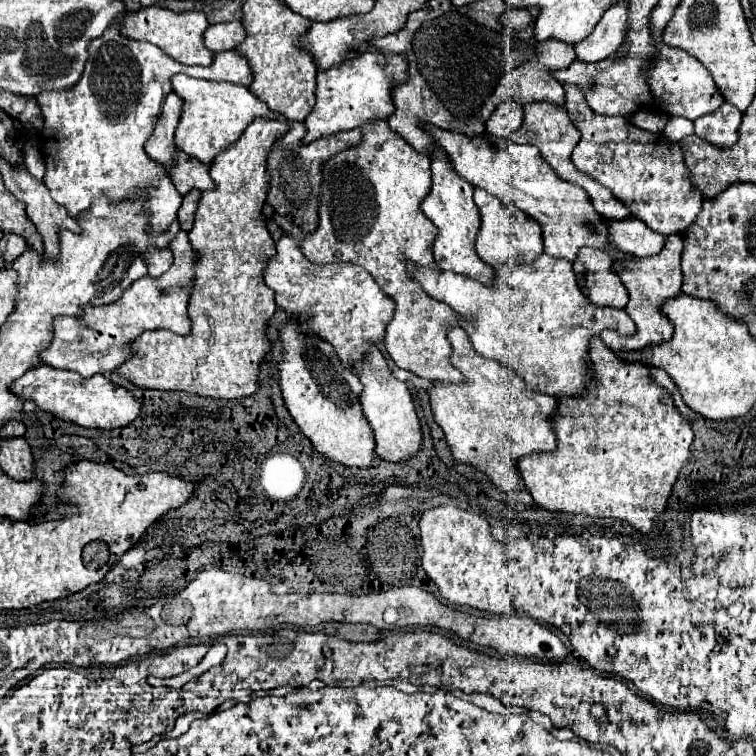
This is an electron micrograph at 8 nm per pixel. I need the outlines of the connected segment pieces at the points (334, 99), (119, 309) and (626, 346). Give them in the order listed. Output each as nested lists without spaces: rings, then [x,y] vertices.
[[[364,52],[352,60],[344,60],[338,66],[318,72],[316,86],[316,106],[306,118],[306,134],[302,144],[338,134],[342,130],[358,128],[364,122],[386,120],[394,112],[392,104],[392,84],[406,80],[406,60],[402,56],[382,58],[378,52]]]
[[[180,230],[176,238],[170,242],[170,250],[174,256],[174,262],[168,272],[162,276],[142,276],[138,278],[114,304],[102,304],[102,306],[86,306],[84,314],[74,318],[74,316],[56,316],[54,318],[54,328],[52,328],[52,342],[40,352],[40,360],[56,370],[72,370],[82,376],[94,376],[94,374],[104,374],[116,370],[128,356],[130,352],[126,350],[126,344],[134,340],[138,334],[144,330],[158,330],[166,328],[176,334],[190,334],[190,318],[186,314],[186,302],[190,294],[190,282],[192,282],[192,264],[194,264],[194,252],[188,242],[188,234]]]
[[[670,234],[666,236],[666,248],[662,248],[662,252],[658,252],[658,256],[646,256],[646,258],[638,258],[634,256],[634,260],[638,260],[638,264],[634,264],[634,268],[618,268],[618,264],[612,264],[614,272],[618,272],[618,278],[622,280],[622,284],[628,290],[628,304],[626,304],[626,312],[628,316],[634,320],[638,332],[634,332],[634,336],[618,336],[618,332],[602,332],[600,338],[604,340],[604,344],[612,350],[634,350],[634,348],[644,348],[652,342],[660,342],[672,336],[672,324],[662,316],[660,312],[660,304],[672,296],[680,294],[680,286],[682,286],[682,270],[680,270],[680,252],[682,252],[682,238],[678,234]]]

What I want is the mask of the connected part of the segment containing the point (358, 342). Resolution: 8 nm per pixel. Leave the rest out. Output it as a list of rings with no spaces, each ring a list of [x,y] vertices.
[[[274,214],[272,222],[280,226],[282,236],[276,240],[276,256],[270,258],[264,268],[264,280],[274,290],[276,304],[284,308],[288,316],[300,320],[302,332],[318,334],[322,340],[330,342],[342,364],[358,374],[358,366],[368,346],[384,338],[384,330],[394,316],[394,300],[380,290],[370,272],[356,264],[310,262],[300,252],[298,244],[310,234],[294,224],[292,216]]]

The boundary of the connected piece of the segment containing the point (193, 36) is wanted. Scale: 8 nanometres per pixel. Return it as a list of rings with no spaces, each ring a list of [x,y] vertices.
[[[160,6],[140,8],[136,12],[128,12],[124,16],[124,30],[122,34],[132,40],[144,40],[154,46],[158,46],[162,52],[166,52],[170,58],[188,64],[188,66],[210,66],[214,52],[204,46],[204,32],[208,30],[208,20],[204,18],[204,12],[172,12]]]

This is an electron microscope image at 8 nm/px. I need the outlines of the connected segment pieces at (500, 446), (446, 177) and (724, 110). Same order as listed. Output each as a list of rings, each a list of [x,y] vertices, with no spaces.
[[[450,326],[448,340],[452,344],[450,364],[462,372],[464,382],[430,382],[426,392],[430,396],[434,420],[444,430],[448,446],[458,462],[480,468],[498,488],[512,494],[520,480],[516,460],[556,448],[556,436],[548,422],[548,416],[556,410],[556,398],[530,390],[524,380],[500,360],[486,360],[478,356],[464,328]]]
[[[438,148],[432,154],[432,188],[420,204],[420,210],[426,214],[426,218],[438,228],[436,240],[432,244],[434,262],[442,270],[452,270],[456,274],[464,274],[474,280],[480,280],[482,284],[490,284],[494,270],[486,262],[482,262],[478,254],[474,252],[474,238],[480,228],[480,212],[474,204],[472,192],[474,192],[474,186],[462,180],[458,172],[454,172],[454,166],[448,160],[448,154],[442,148]]]
[[[724,102],[712,114],[694,120],[694,126],[696,134],[702,140],[708,140],[720,148],[728,148],[738,140],[740,122],[742,122],[742,112],[738,112],[738,108],[734,108],[732,104]]]

